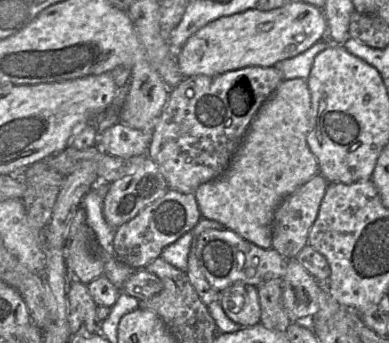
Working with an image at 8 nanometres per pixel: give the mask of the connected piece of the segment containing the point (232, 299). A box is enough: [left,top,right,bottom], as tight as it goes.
[219,282,260,327]

